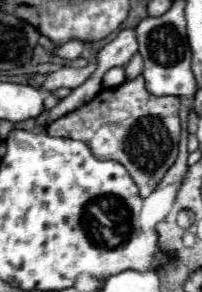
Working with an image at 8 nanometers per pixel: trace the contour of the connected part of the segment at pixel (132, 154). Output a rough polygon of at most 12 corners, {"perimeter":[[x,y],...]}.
{"perimeter":[[144,79],[48,127],[116,159],[148,197],[178,155],[180,99]]}

